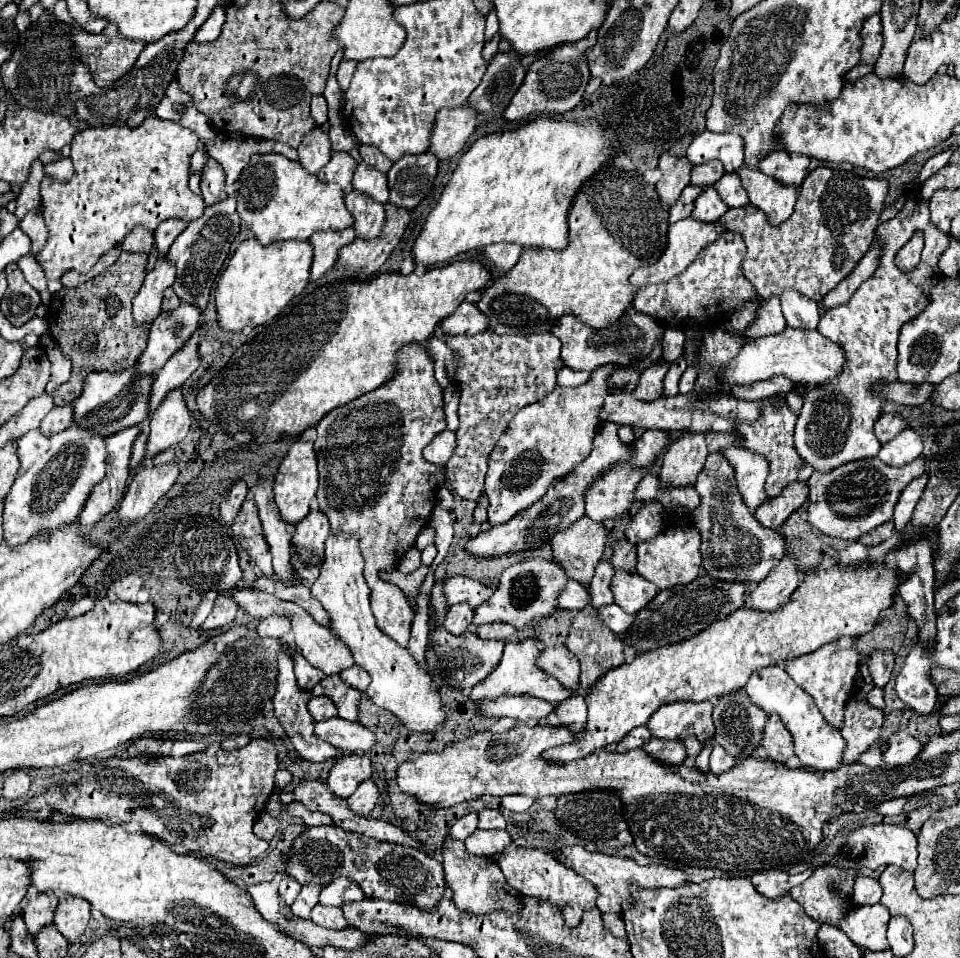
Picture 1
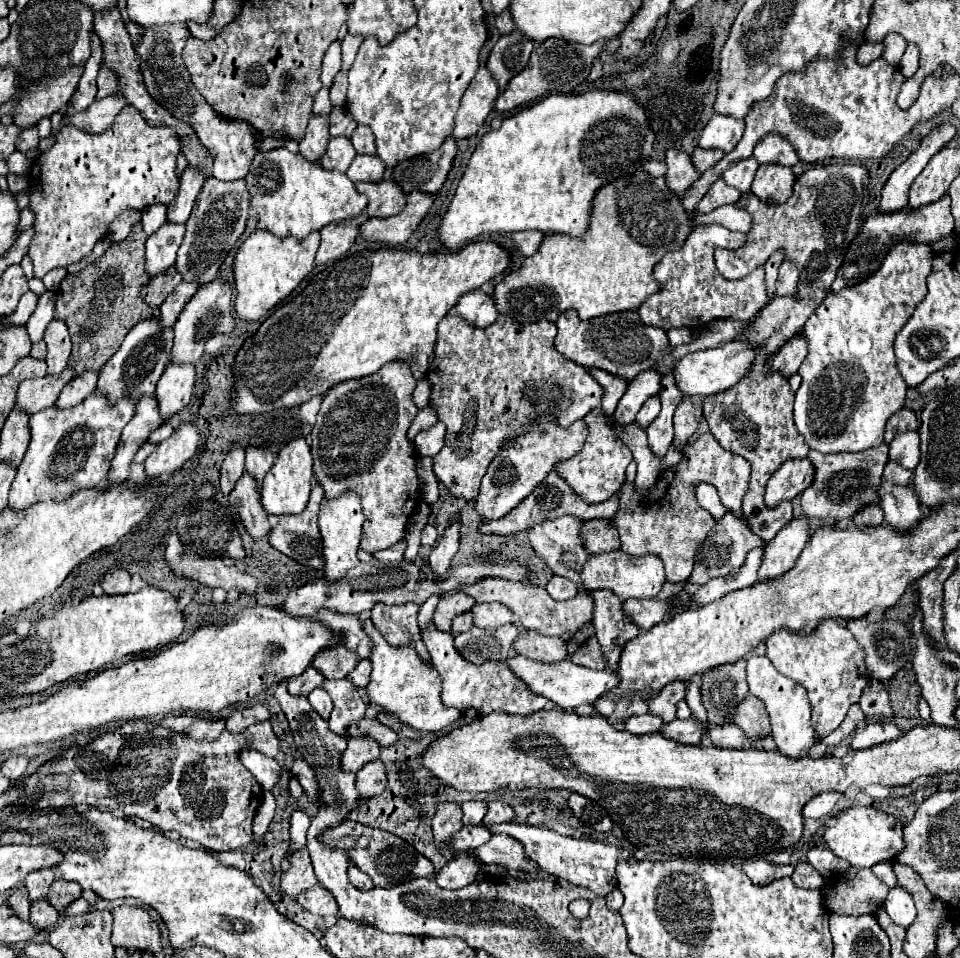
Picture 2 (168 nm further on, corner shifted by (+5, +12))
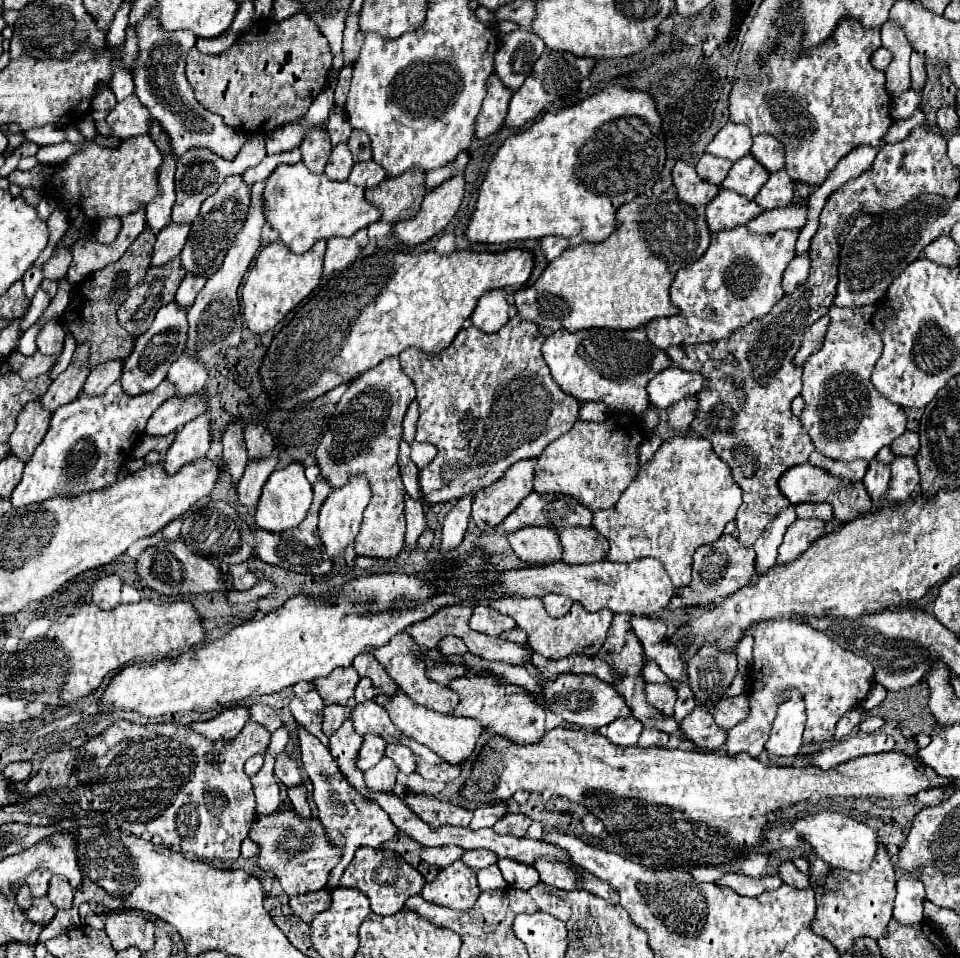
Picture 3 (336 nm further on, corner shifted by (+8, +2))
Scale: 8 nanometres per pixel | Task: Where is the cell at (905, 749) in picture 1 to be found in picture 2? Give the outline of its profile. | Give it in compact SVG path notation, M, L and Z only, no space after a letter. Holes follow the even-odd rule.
M876 722L876 724L866 724L862 728L856 730L854 740L852 740L852 748L854 750L864 750L864 748L872 748L876 744L884 744L890 740L896 740L900 736L900 728L894 722Z

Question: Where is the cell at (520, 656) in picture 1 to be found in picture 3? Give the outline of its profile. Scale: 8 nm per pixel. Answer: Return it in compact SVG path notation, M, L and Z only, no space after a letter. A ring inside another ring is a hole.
M563 674L553 682L544 680L543 697L547 709L559 714L569 722L577 724L585 730L597 730L601 726L611 724L617 718L631 716L631 710L627 708L623 696L615 690L615 686L595 678L595 676L579 676L579 674Z

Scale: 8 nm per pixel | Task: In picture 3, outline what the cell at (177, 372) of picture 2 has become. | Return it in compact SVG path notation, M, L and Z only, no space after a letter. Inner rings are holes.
M181 354L169 368L169 382L177 386L177 396L191 396L203 390L209 368L189 354Z

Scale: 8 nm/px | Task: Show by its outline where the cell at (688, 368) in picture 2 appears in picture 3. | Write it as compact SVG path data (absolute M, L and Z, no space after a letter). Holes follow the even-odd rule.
M669 366L649 380L647 396L653 406L667 408L673 402L677 402L677 398L685 398L685 394L697 396L697 390L701 390L701 382L705 382L701 374Z

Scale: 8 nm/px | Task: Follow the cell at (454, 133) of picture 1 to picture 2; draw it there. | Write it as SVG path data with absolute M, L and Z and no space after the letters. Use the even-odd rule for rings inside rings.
M482 66L460 100L454 118L452 138L460 140L476 134L482 128L490 110L494 108L496 96L498 96L498 84L492 80L492 74Z

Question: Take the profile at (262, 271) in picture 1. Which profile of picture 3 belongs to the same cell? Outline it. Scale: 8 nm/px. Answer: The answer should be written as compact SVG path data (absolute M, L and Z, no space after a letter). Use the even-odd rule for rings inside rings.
M325 240L317 242L305 254L293 254L283 242L273 242L265 246L255 266L247 274L247 282L241 290L243 300L243 316L247 328L255 334L265 334L273 330L301 300L305 300L321 282L323 274L323 254L325 254Z

